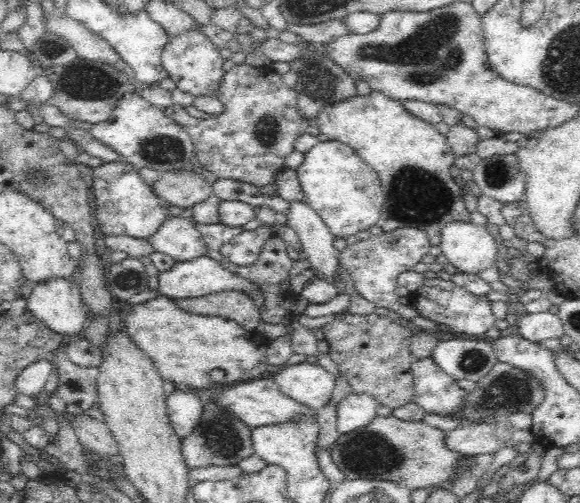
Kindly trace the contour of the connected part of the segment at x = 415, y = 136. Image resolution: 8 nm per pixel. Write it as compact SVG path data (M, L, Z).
M379 90L367 95L356 95L344 101L324 106L317 114L321 134L329 141L338 141L356 151L356 154L379 176L385 201L377 225L383 232L397 228L419 228L428 234L432 246L440 246L441 230L452 221L466 222L470 211L464 205L460 188L450 175L455 156L446 144L446 137L433 124L414 116L402 103Z

